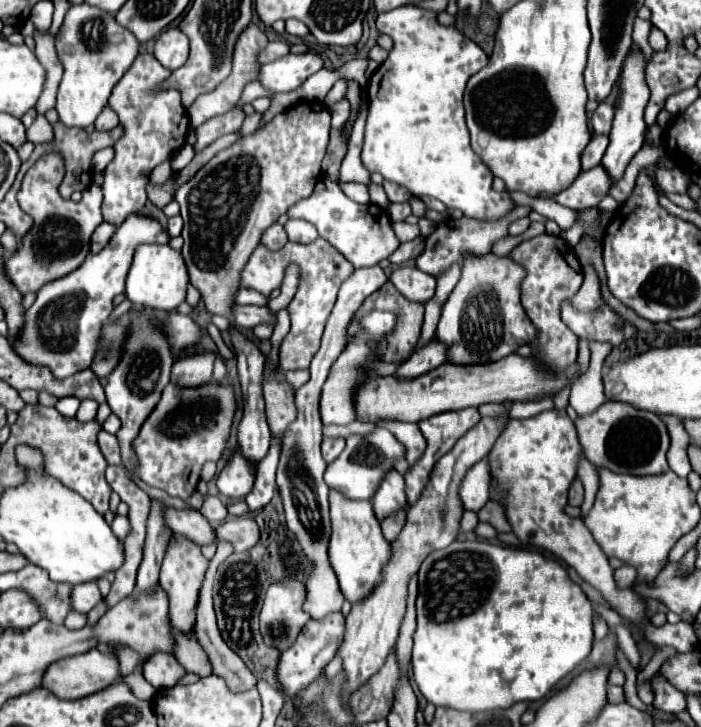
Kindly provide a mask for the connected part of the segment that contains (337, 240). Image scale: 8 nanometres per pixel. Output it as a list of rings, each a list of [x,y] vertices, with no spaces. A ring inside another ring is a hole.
[[[320,179],[314,187],[314,193],[298,203],[294,203],[286,215],[290,219],[304,219],[318,229],[318,235],[330,241],[354,267],[378,265],[382,259],[388,259],[400,245],[392,231],[392,221],[386,209],[368,203],[360,205],[348,199],[340,185],[330,179]]]

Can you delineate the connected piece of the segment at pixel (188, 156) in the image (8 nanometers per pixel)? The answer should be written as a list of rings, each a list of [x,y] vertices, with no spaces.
[[[186,143],[184,147],[178,149],[178,153],[174,153],[174,157],[172,157],[172,171],[174,173],[182,171],[192,161],[192,157],[194,157],[194,149],[192,149],[192,145]]]

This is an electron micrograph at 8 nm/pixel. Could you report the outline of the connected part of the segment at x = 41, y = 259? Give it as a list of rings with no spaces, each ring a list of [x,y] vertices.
[[[60,153],[42,155],[26,173],[22,189],[18,193],[20,207],[26,213],[32,213],[34,227],[28,237],[20,243],[18,251],[6,257],[6,273],[10,281],[26,295],[30,291],[38,291],[44,283],[60,279],[74,269],[78,269],[86,255],[90,253],[90,237],[94,229],[102,223],[102,191],[98,185],[92,185],[82,193],[78,203],[66,201],[60,197],[58,187],[64,179],[64,159]]]

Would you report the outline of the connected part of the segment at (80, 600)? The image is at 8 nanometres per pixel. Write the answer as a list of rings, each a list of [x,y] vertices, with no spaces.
[[[80,583],[80,585],[74,585],[74,591],[72,591],[72,607],[74,611],[80,611],[80,613],[88,613],[100,599],[100,589],[96,583]]]

